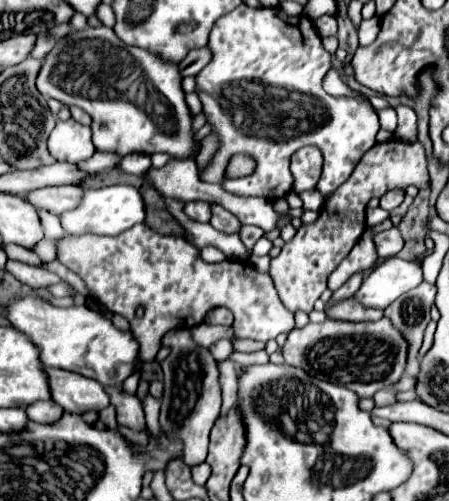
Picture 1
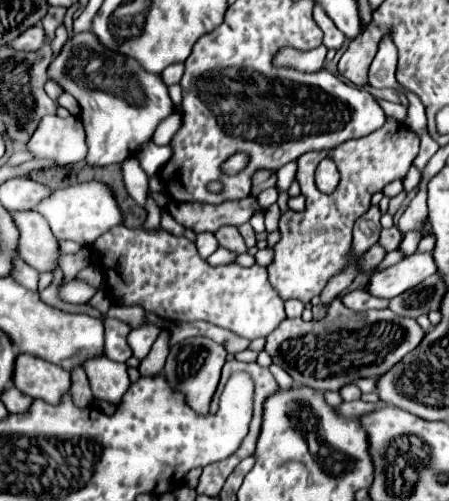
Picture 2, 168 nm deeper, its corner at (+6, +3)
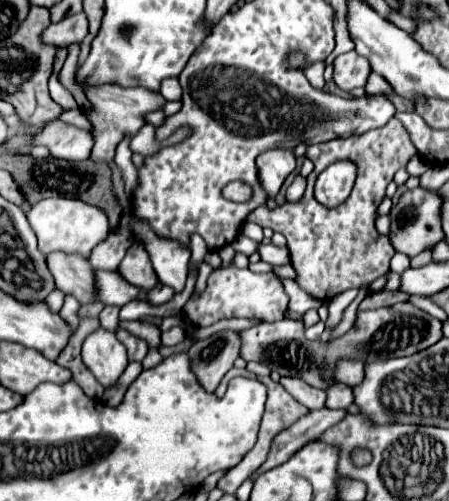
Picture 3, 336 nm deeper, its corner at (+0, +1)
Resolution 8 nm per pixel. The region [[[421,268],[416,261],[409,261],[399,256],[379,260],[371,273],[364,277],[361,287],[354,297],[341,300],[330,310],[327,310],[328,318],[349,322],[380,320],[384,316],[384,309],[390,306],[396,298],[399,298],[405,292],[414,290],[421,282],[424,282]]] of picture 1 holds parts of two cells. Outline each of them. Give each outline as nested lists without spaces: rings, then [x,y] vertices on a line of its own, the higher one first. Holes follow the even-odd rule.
[[[392,256],[379,260],[370,274],[364,277],[361,287],[357,290],[354,297],[367,308],[385,309],[390,306],[396,298],[399,298],[405,292],[414,290],[424,282],[423,272],[419,263],[409,261],[399,256]]]
[[[355,297],[341,300],[327,310],[328,318],[349,322],[377,321],[384,316],[384,309],[367,308]]]

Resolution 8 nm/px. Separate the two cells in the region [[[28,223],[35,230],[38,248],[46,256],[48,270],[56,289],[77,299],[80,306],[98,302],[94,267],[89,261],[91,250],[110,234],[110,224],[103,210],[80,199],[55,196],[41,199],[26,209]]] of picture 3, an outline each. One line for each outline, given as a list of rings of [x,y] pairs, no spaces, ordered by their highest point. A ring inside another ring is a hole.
[[[61,196],[41,199],[26,209],[26,216],[35,230],[38,248],[45,256],[52,252],[62,252],[89,258],[91,250],[110,234],[110,224],[103,210],[83,203],[80,199]]]
[[[62,252],[46,255],[56,289],[77,299],[80,306],[98,302],[94,267],[88,258]]]

